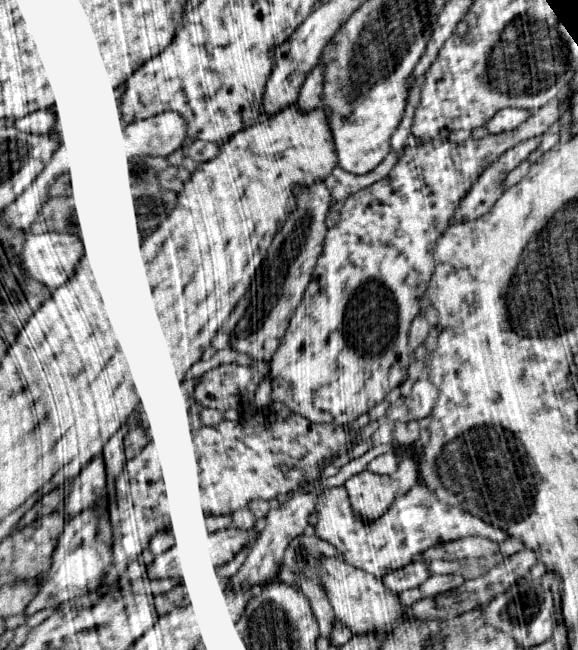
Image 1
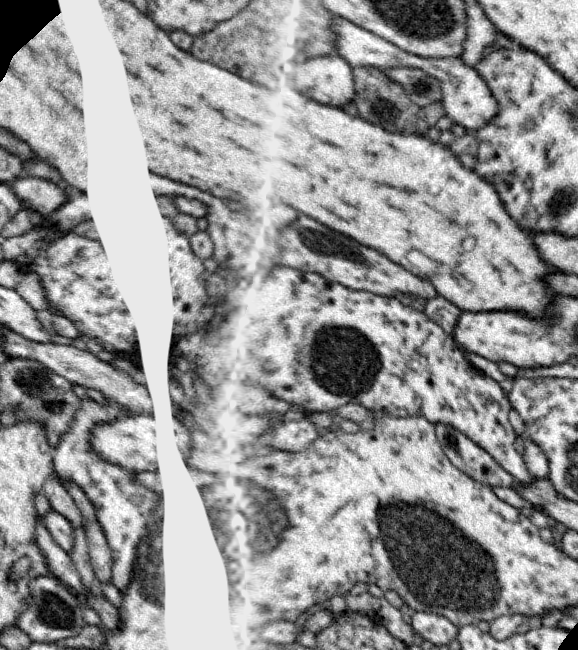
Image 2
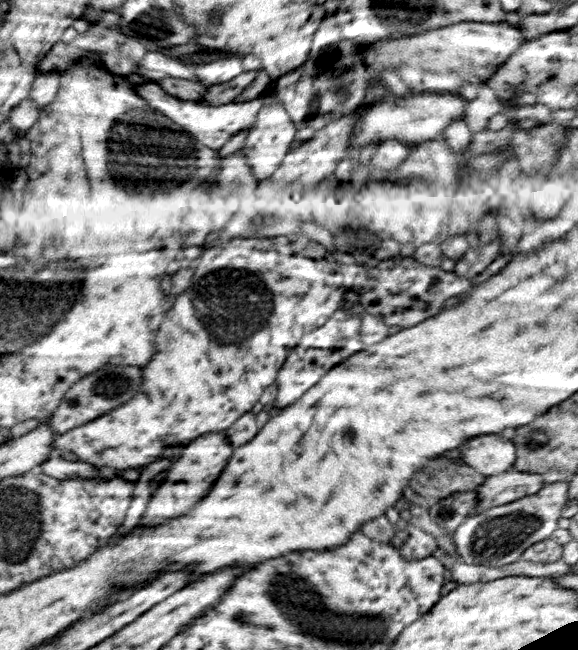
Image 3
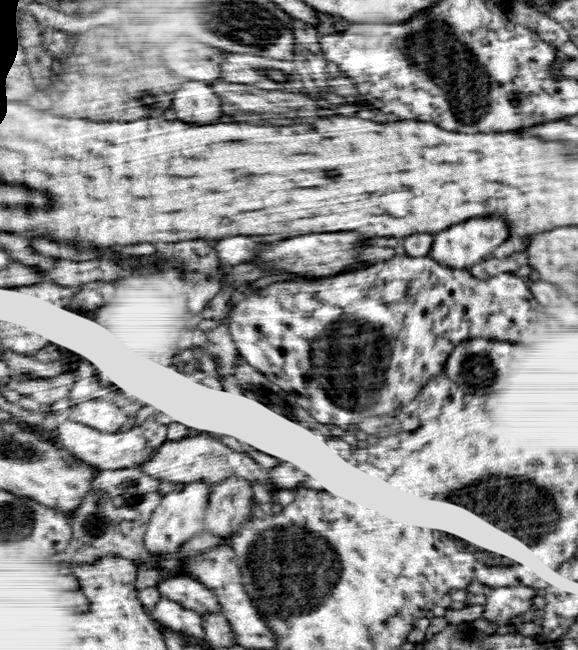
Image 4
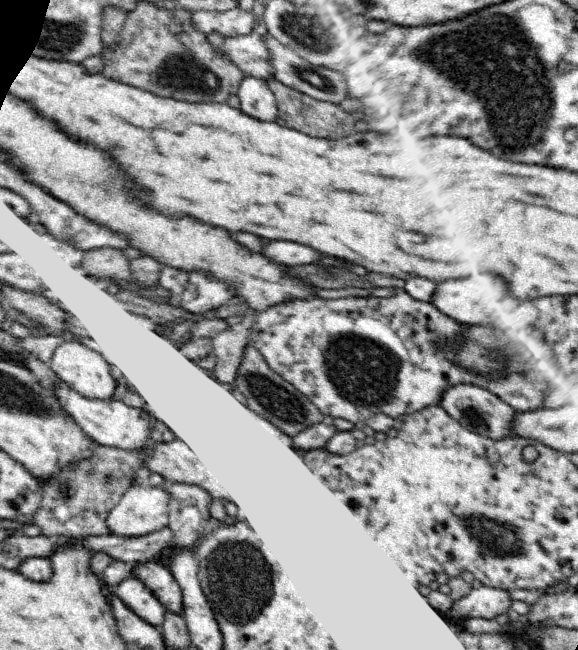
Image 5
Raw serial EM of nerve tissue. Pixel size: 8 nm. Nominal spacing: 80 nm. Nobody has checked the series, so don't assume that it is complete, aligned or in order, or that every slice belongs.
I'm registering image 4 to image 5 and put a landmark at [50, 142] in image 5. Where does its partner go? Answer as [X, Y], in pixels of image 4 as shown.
[12, 189]

